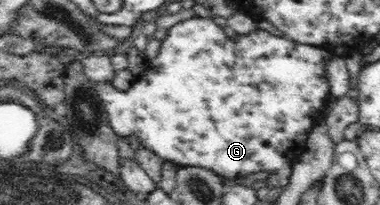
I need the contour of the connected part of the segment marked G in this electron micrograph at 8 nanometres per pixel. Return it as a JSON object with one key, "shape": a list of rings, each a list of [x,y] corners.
{"shape":[[[196,16],[168,29],[166,38],[161,41],[158,55],[152,59],[147,58],[144,73],[132,81],[127,91],[119,91],[111,83],[96,81],[94,92],[104,102],[107,120],[114,133],[127,141],[130,135],[136,135],[140,145],[152,150],[162,158],[162,161],[172,161],[179,167],[198,166],[210,169],[225,180],[244,179],[247,175],[271,171],[275,174],[270,176],[268,187],[282,186],[285,189],[292,175],[291,167],[306,149],[310,128],[324,122],[324,109],[330,97],[325,61],[333,55],[330,49],[298,43],[288,37],[272,35],[263,29],[254,29],[252,33],[246,33],[246,35],[237,34],[236,38],[232,39],[226,35],[222,27],[214,23],[213,19]]]}

